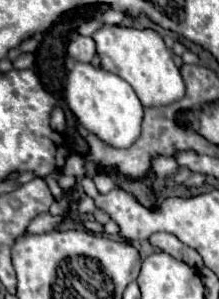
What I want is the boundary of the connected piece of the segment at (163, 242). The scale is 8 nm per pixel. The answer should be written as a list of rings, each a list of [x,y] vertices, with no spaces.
[[[155,232],[155,234],[151,234],[149,236],[149,244],[159,248],[159,250],[163,250],[163,252],[167,252],[167,254],[171,254],[171,256],[175,256],[175,258],[179,258],[179,260],[183,260],[185,264],[191,264],[197,270],[203,268],[201,256],[193,248],[189,248],[187,244],[183,244],[177,236],[173,236],[169,232]]]

